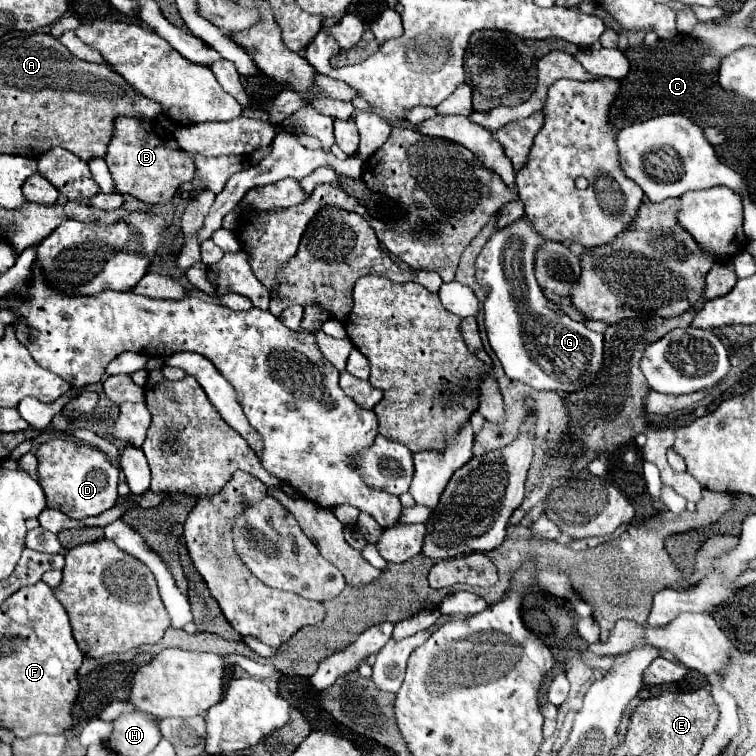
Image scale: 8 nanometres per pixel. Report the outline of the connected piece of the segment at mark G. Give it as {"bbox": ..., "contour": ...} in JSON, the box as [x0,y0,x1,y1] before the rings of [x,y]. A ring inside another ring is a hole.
{"bbox":[477,218,603,392],"contour":[[[527,218],[497,230],[481,250],[477,266],[477,282],[487,286],[485,328],[493,352],[501,360],[511,380],[521,380],[537,390],[575,392],[583,388],[583,380],[595,376],[603,364],[603,334],[585,328],[547,300],[533,274],[533,258],[543,242]]]}

